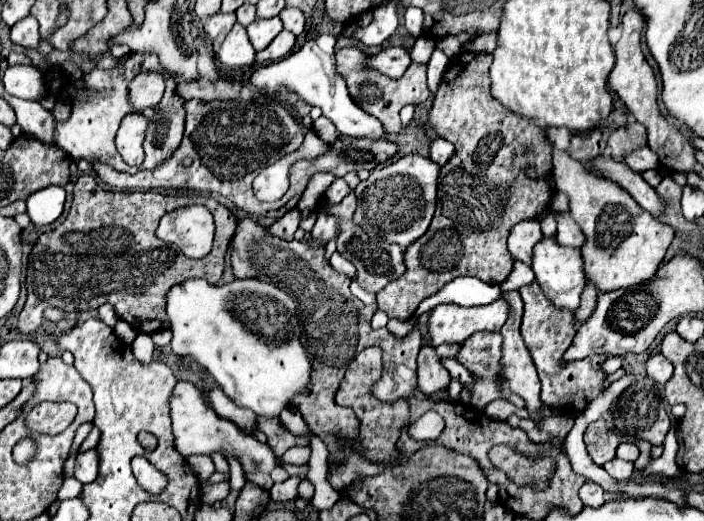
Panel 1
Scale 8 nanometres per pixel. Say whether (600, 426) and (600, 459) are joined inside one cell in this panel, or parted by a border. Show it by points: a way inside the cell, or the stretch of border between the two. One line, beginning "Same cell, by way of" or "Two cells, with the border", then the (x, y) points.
Same cell, by way of (600, 443)

